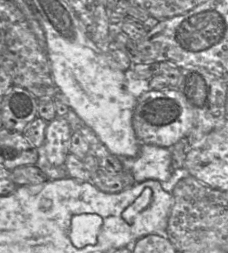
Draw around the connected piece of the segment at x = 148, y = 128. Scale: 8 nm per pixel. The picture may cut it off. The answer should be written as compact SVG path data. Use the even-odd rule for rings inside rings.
M177 89L148 90L140 95L133 111L132 127L141 144L171 149L191 127L191 109Z

